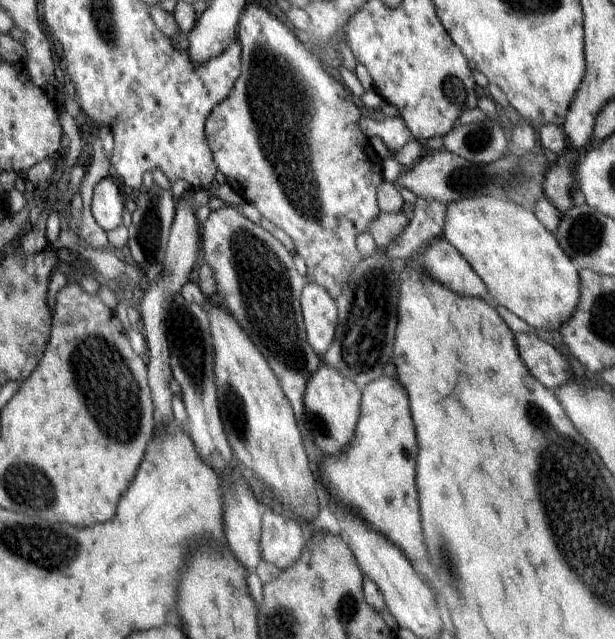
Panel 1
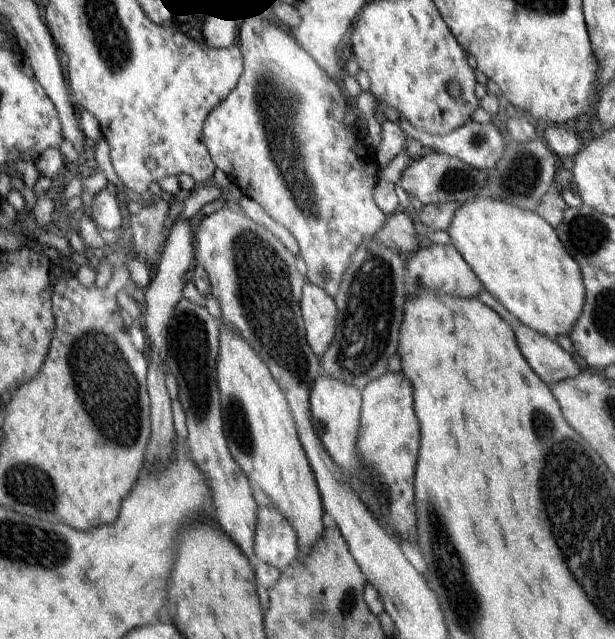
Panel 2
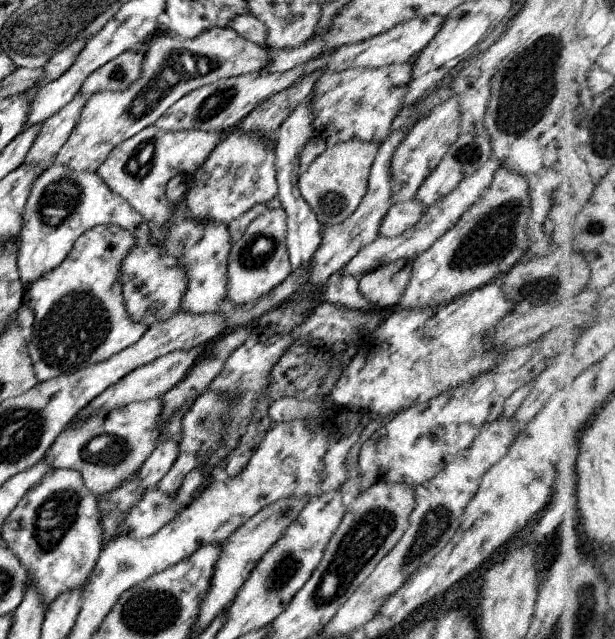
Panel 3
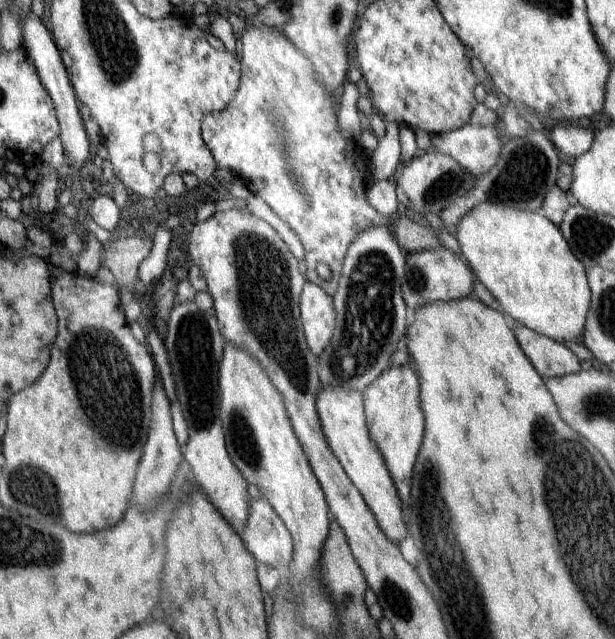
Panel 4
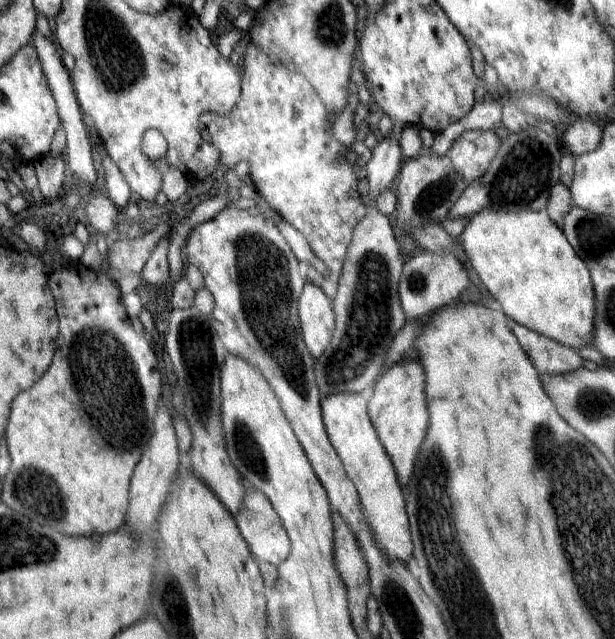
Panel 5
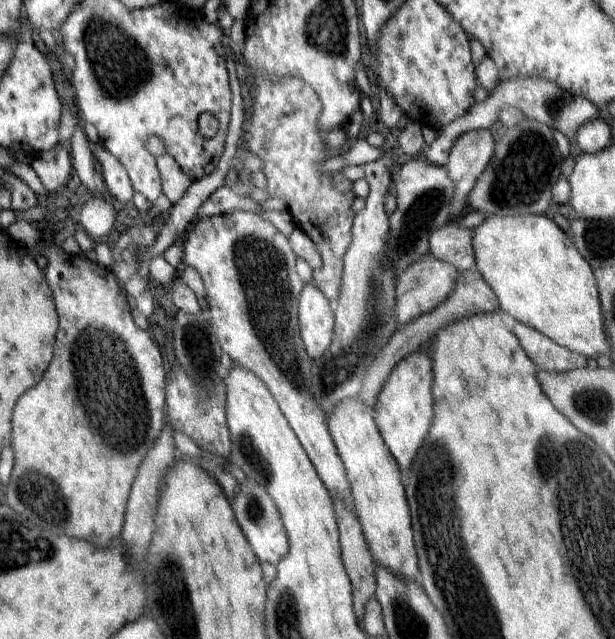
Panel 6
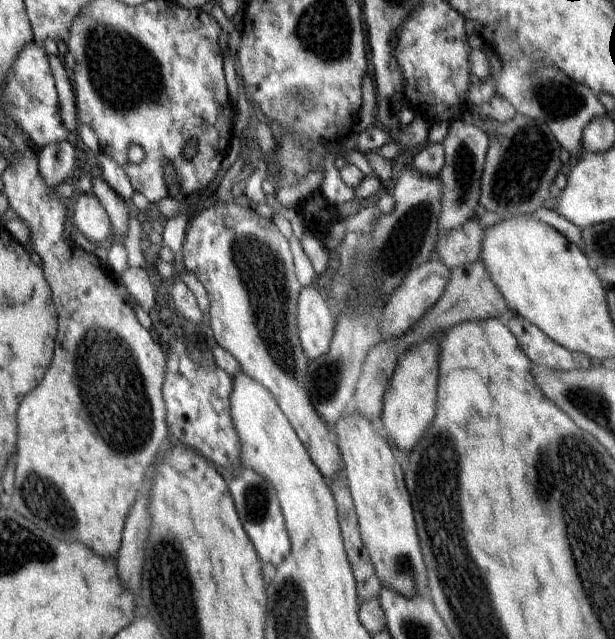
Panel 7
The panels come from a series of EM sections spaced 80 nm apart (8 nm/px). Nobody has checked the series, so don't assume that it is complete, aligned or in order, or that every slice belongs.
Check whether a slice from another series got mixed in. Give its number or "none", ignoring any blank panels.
3

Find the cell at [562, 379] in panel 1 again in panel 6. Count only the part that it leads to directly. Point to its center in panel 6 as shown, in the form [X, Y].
[546, 354]

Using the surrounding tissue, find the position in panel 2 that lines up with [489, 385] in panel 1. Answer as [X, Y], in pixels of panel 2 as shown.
[489, 385]

